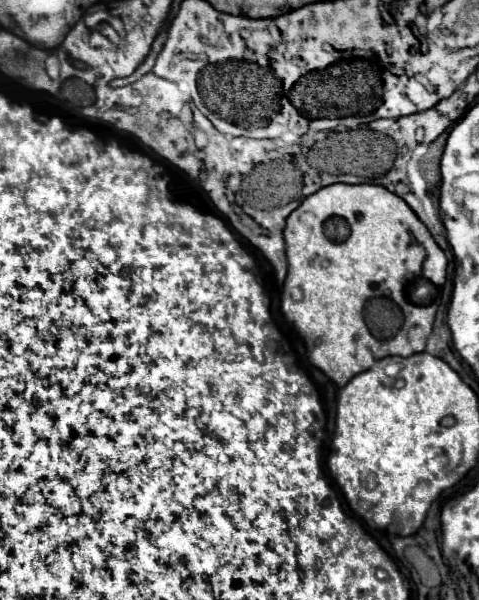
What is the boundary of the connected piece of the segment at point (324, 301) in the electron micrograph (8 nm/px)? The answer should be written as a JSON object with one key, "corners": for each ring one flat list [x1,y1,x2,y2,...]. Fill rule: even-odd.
{"corners":[[327,185,309,195,287,217,283,235,289,271,281,293,281,313,293,325,295,333,303,337,311,365,319,367,331,381,343,387,356,374,351,349,357,349,361,327,365,327,365,301,383,297,385,293,403,307,405,321,393,339,369,341,371,351,378,351,373,357,409,357,425,351,437,309,435,305,415,305,413,301,411,305,409,301,403,305,402,281,425,277,441,287,447,277,447,257,401,197,381,185],[331,217,343,217,347,221,351,233,345,241,327,239,323,225],[381,277,386,277,386,281,381,281],[395,294,401,294,397,300]]}

